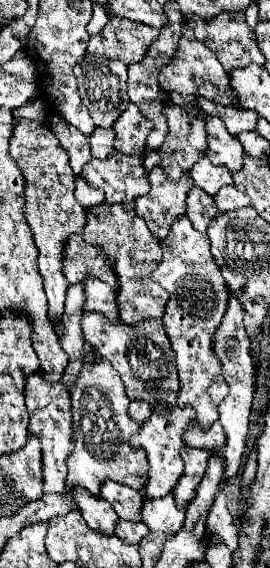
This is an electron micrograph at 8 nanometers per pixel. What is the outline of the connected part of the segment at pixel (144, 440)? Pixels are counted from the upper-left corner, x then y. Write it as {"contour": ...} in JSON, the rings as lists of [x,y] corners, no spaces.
{"contour":[[[176,405],[174,409],[152,409],[152,415],[140,425],[140,433],[134,435],[132,445],[146,447],[150,471],[148,471],[148,485],[146,485],[146,497],[164,497],[174,489],[182,475],[182,457],[180,449],[182,443],[182,429],[194,419],[194,409],[182,409]]]}

